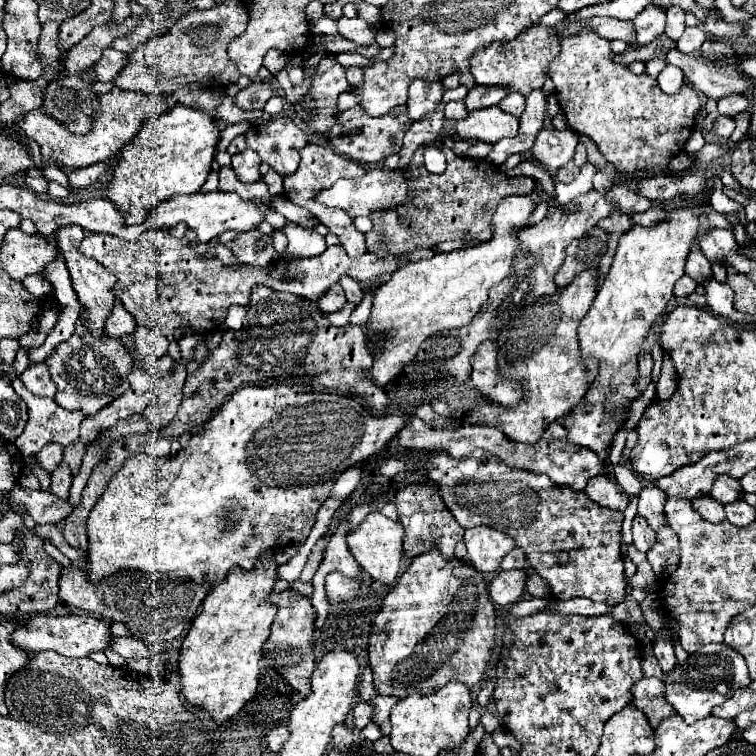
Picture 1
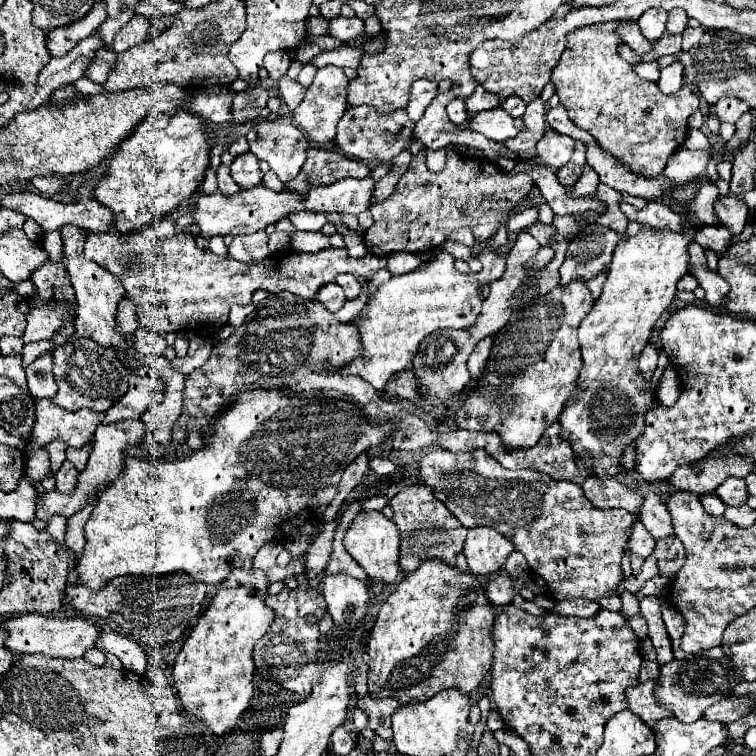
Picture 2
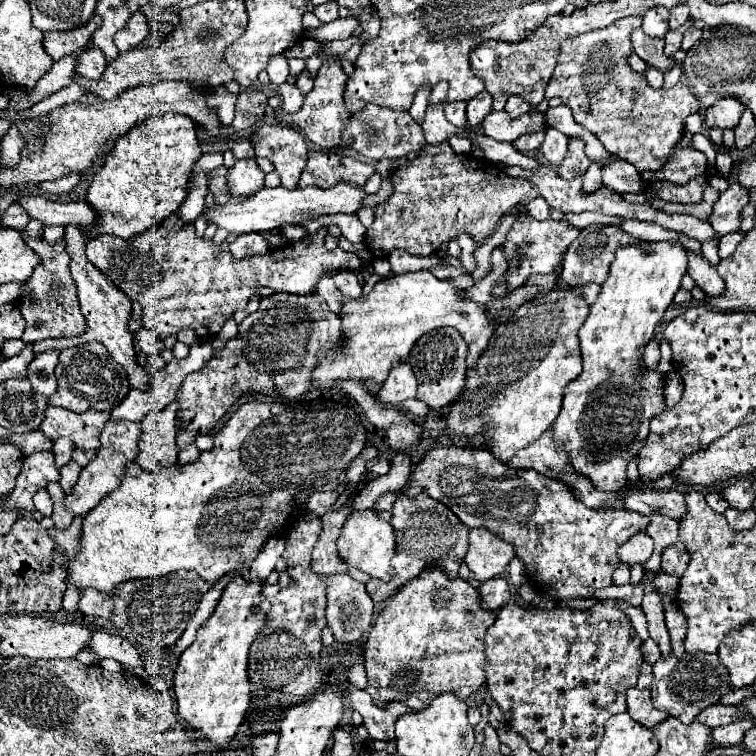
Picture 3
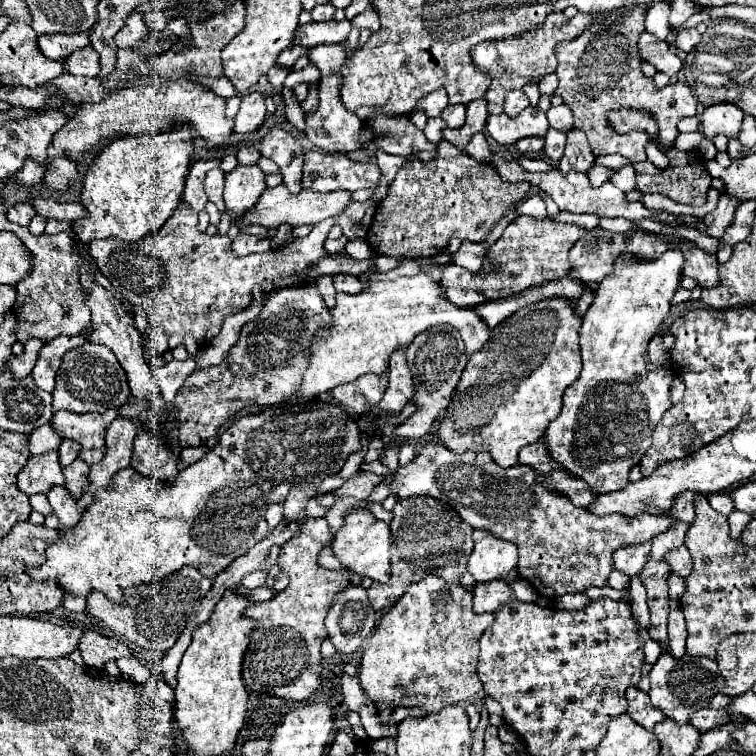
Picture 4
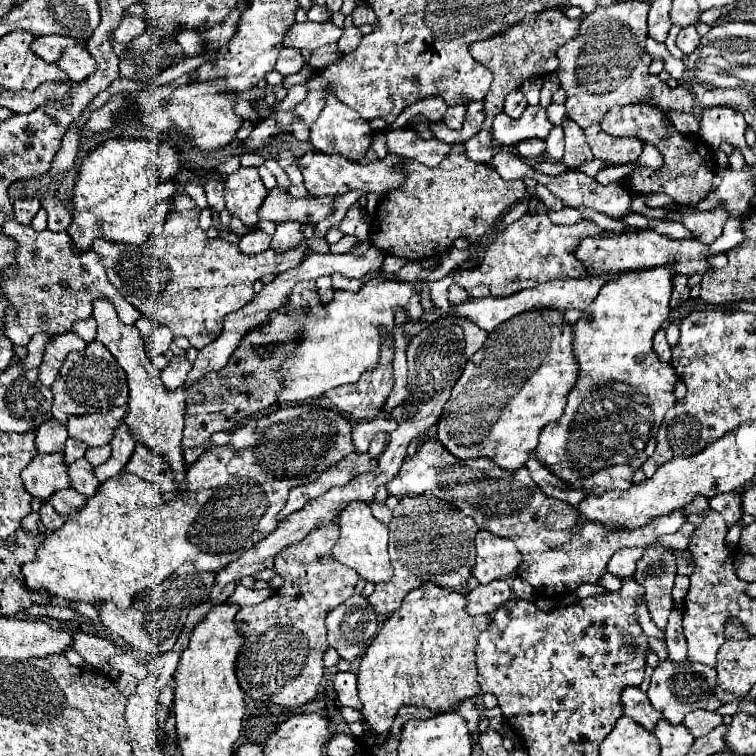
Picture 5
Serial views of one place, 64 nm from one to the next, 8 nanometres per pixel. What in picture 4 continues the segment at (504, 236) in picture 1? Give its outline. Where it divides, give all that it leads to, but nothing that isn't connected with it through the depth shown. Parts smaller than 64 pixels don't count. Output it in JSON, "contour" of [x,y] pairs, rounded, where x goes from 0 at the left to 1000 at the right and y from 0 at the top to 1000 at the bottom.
{"contour":[[[556,360],[516,373],[495,373],[468,392],[444,389],[444,407],[437,410],[439,431],[426,437],[421,450],[413,452],[410,484],[399,497],[394,524],[410,526],[434,519],[450,508],[468,505],[479,495],[511,495],[516,471],[529,460],[537,463],[556,439],[577,429],[598,429],[608,439],[615,468],[622,474],[640,452],[646,452],[648,434],[624,405],[603,405],[582,384],[582,376],[577,376],[563,360]]]}

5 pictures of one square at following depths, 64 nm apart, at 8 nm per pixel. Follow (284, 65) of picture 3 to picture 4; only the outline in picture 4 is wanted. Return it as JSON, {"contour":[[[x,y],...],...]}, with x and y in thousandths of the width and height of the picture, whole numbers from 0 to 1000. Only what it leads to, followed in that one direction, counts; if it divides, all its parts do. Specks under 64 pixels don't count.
{"contour":[[[362,85],[360,90],[357,90],[357,95],[354,95],[354,106],[357,106],[357,111],[360,114],[365,114],[365,116],[370,116],[373,111],[376,111],[376,103],[381,101],[381,93],[378,90],[370,90],[368,85]]]}

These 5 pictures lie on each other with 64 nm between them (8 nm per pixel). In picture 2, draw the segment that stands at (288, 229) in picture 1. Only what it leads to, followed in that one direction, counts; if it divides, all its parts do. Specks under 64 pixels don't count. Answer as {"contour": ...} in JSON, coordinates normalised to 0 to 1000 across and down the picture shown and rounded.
{"contour":[[[386,307],[384,310],[384,328],[389,333],[405,333],[418,336],[437,325],[437,315],[426,307]]]}

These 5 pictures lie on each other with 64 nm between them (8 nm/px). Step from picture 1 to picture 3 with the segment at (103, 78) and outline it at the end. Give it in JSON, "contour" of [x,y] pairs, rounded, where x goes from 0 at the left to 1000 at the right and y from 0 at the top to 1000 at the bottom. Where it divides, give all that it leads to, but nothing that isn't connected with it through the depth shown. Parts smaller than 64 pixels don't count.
{"contour":[[[124,61],[103,74],[103,87],[101,87],[103,101],[119,103],[119,106],[132,106],[140,90],[143,90],[140,74]]]}

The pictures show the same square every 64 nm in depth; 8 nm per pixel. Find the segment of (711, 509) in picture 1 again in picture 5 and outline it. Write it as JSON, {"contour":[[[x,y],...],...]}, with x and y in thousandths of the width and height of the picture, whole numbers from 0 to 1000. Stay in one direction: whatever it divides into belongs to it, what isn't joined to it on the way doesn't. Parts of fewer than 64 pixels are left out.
{"contour":[[[968,651],[966,653],[947,653],[937,664],[939,664],[942,675],[947,675],[958,683],[963,696],[968,696],[971,688],[976,688],[981,683],[981,672],[976,667],[976,651],[971,651],[971,653]]]}

